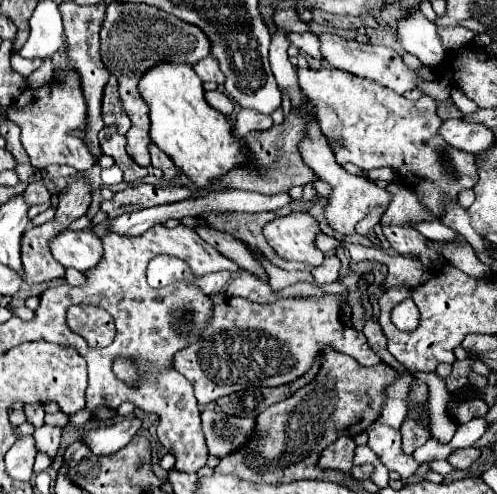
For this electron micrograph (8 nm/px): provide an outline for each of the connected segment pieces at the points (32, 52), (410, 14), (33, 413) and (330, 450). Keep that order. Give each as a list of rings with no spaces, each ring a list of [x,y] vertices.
[[[40,1],[30,17],[30,37],[20,49],[22,57],[52,57],[64,45],[64,29],[58,5],[54,1]]]
[[[408,7],[396,21],[396,43],[406,53],[416,55],[426,67],[440,65],[446,55],[436,25],[426,19],[422,9],[416,7]]]
[[[40,403],[36,405],[24,405],[24,415],[26,415],[26,421],[32,423],[36,429],[44,423],[44,409]]]
[[[344,435],[338,437],[332,445],[326,447],[326,455],[318,459],[320,469],[336,469],[344,473],[352,473],[352,457],[354,457],[356,443],[352,437]]]

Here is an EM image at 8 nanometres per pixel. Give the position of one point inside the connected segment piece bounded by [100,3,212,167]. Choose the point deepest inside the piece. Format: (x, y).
(135, 36)

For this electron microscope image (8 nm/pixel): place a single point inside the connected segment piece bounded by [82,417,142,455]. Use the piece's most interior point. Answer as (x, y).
(103, 440)

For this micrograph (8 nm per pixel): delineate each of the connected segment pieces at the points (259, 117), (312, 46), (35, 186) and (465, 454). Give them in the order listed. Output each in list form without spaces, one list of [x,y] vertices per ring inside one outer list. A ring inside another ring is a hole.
[[[242,109],[236,115],[236,119],[232,121],[236,139],[244,139],[246,133],[250,133],[250,131],[266,131],[268,127],[272,127],[272,117],[252,111],[252,109]]]
[[[306,31],[306,33],[290,33],[290,35],[288,35],[288,43],[294,45],[294,47],[298,47],[298,49],[304,51],[304,53],[316,57],[316,59],[322,59],[320,49],[318,49],[318,47],[320,47],[318,37],[316,37],[314,33],[310,33],[310,31]]]
[[[42,181],[33,182],[23,192],[24,200],[29,207],[50,201],[50,193]]]
[[[468,447],[468,449],[458,449],[448,457],[448,463],[454,469],[468,469],[476,459],[480,457],[480,449],[476,447]]]

